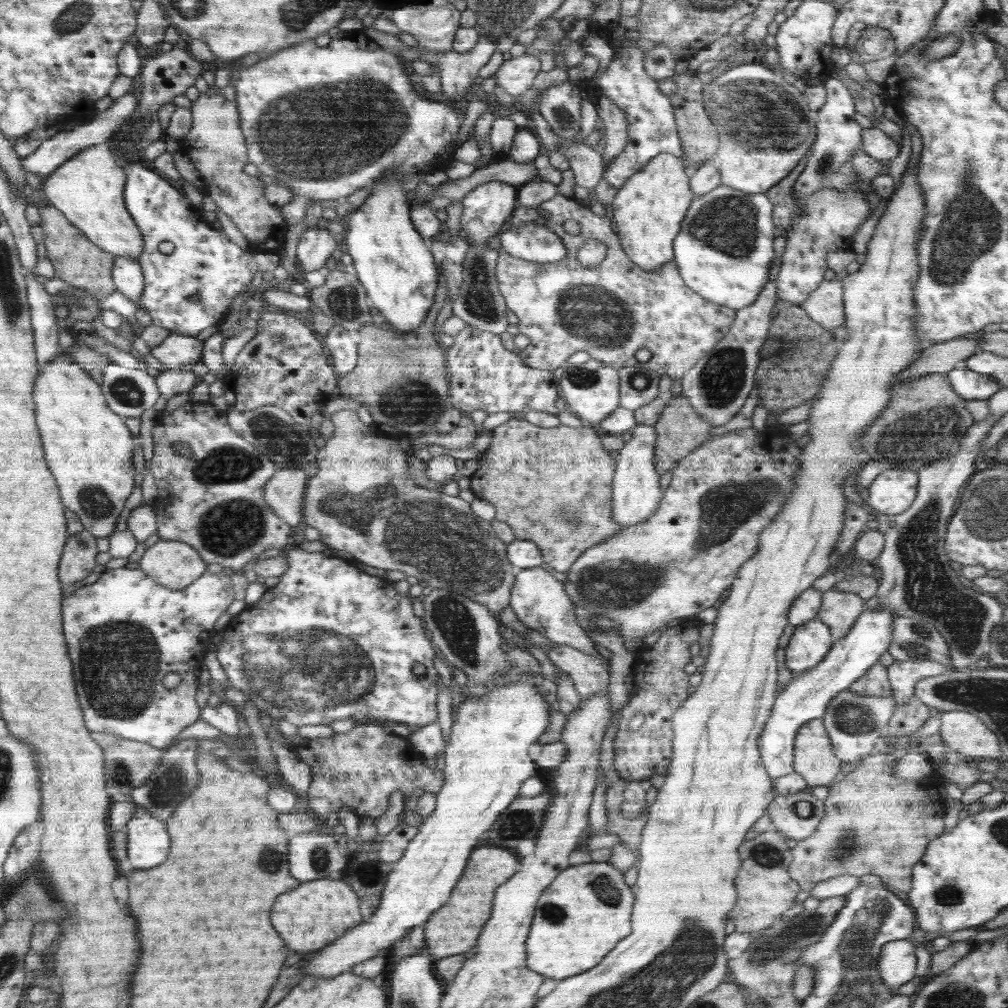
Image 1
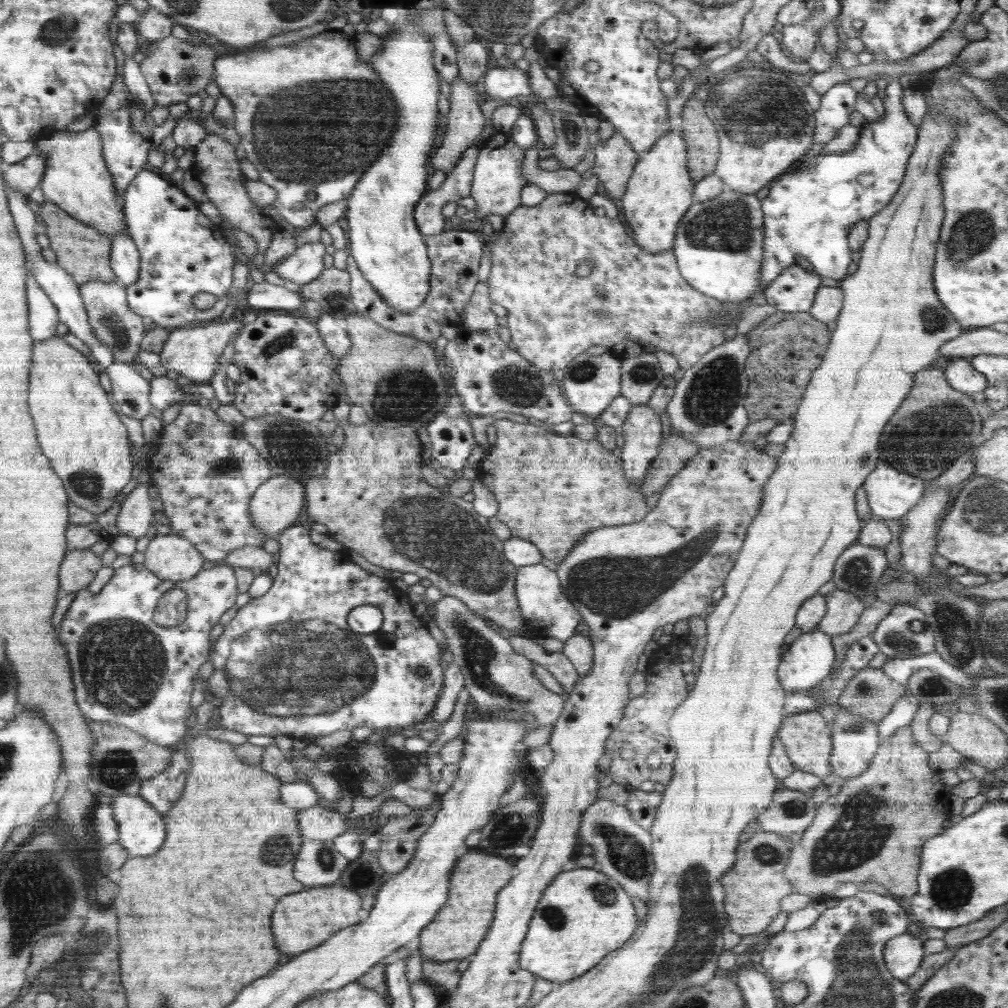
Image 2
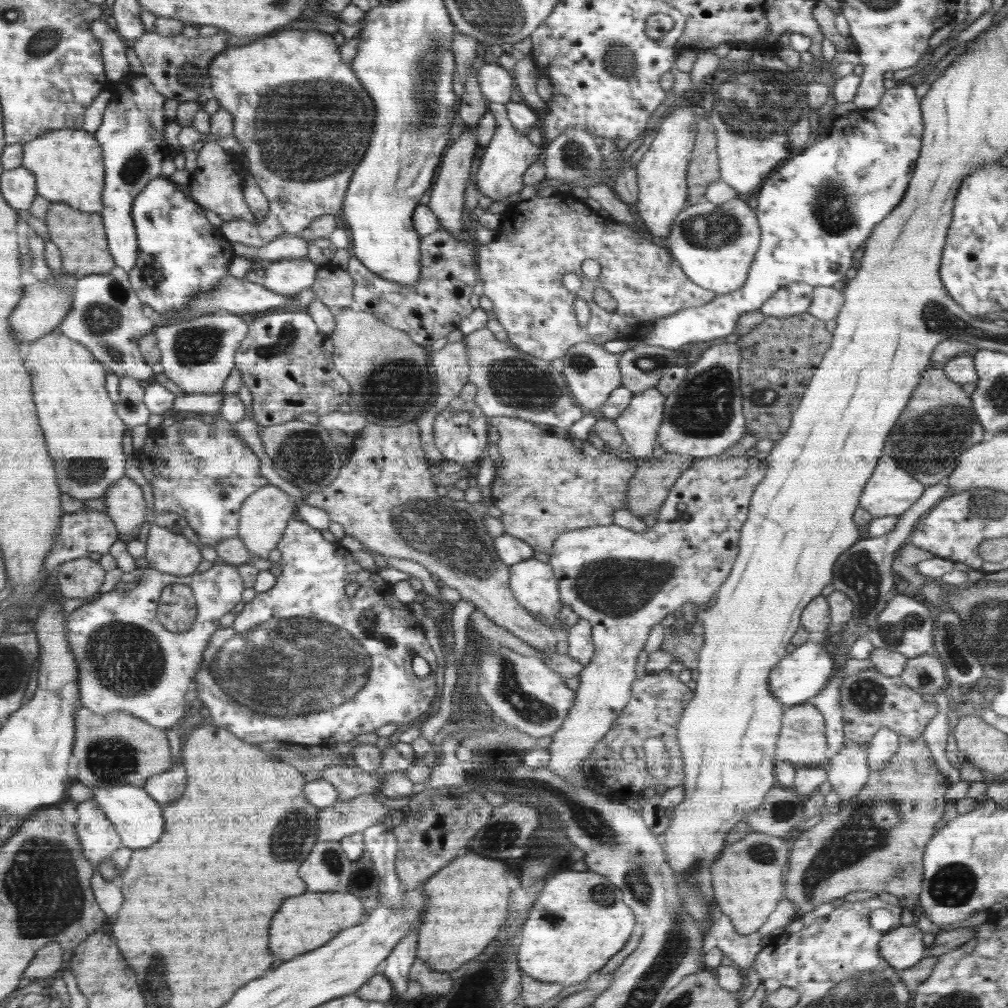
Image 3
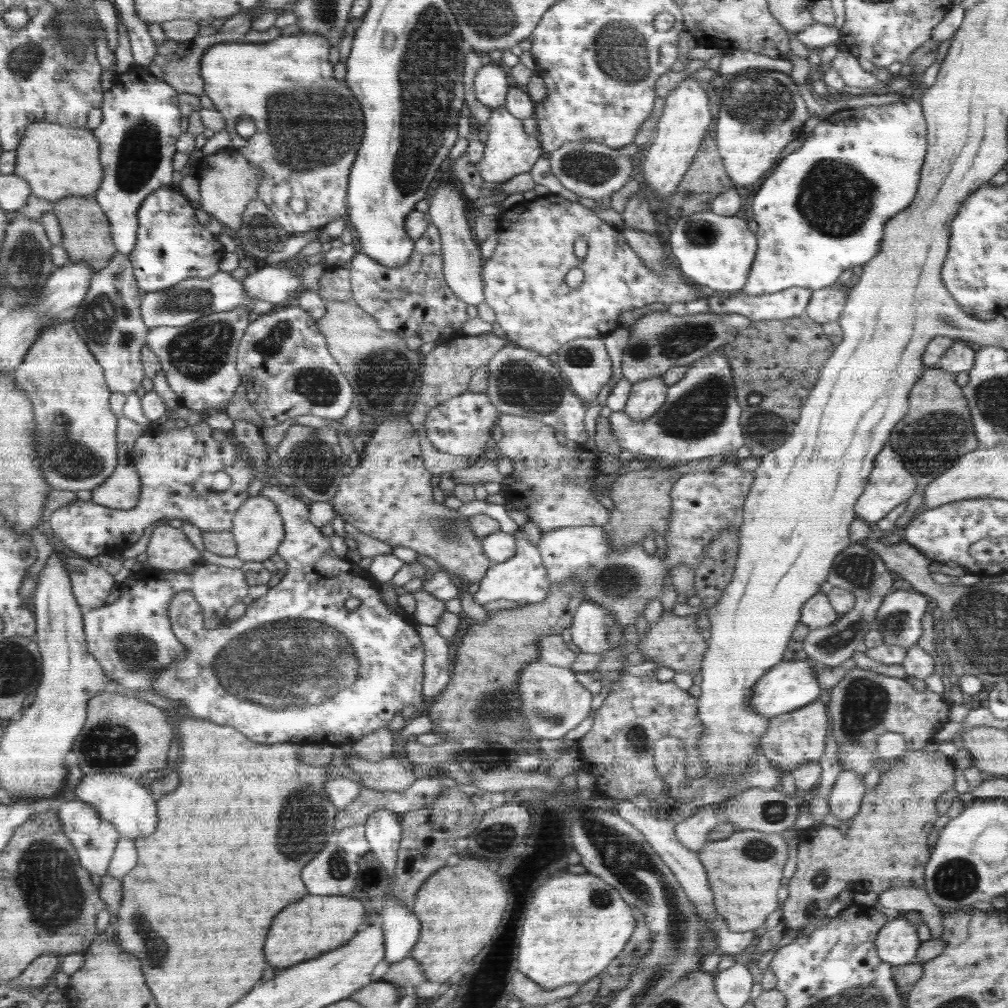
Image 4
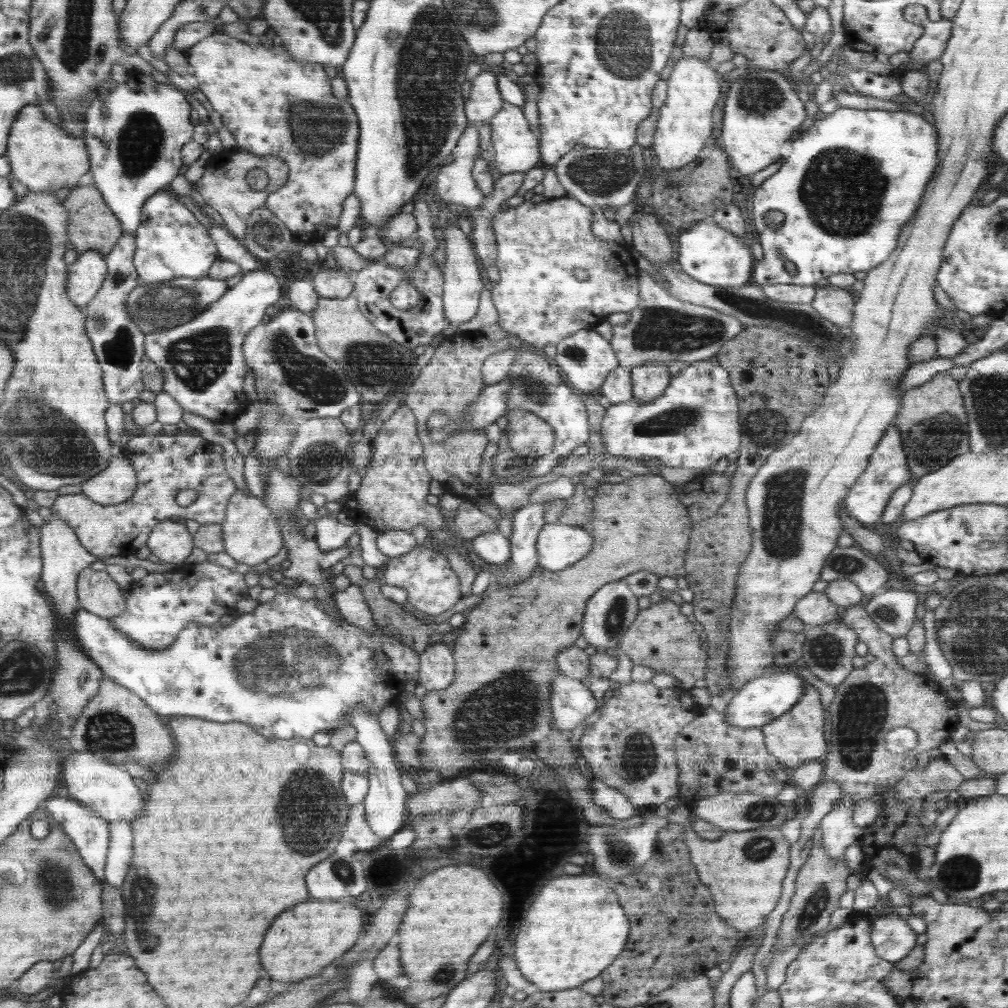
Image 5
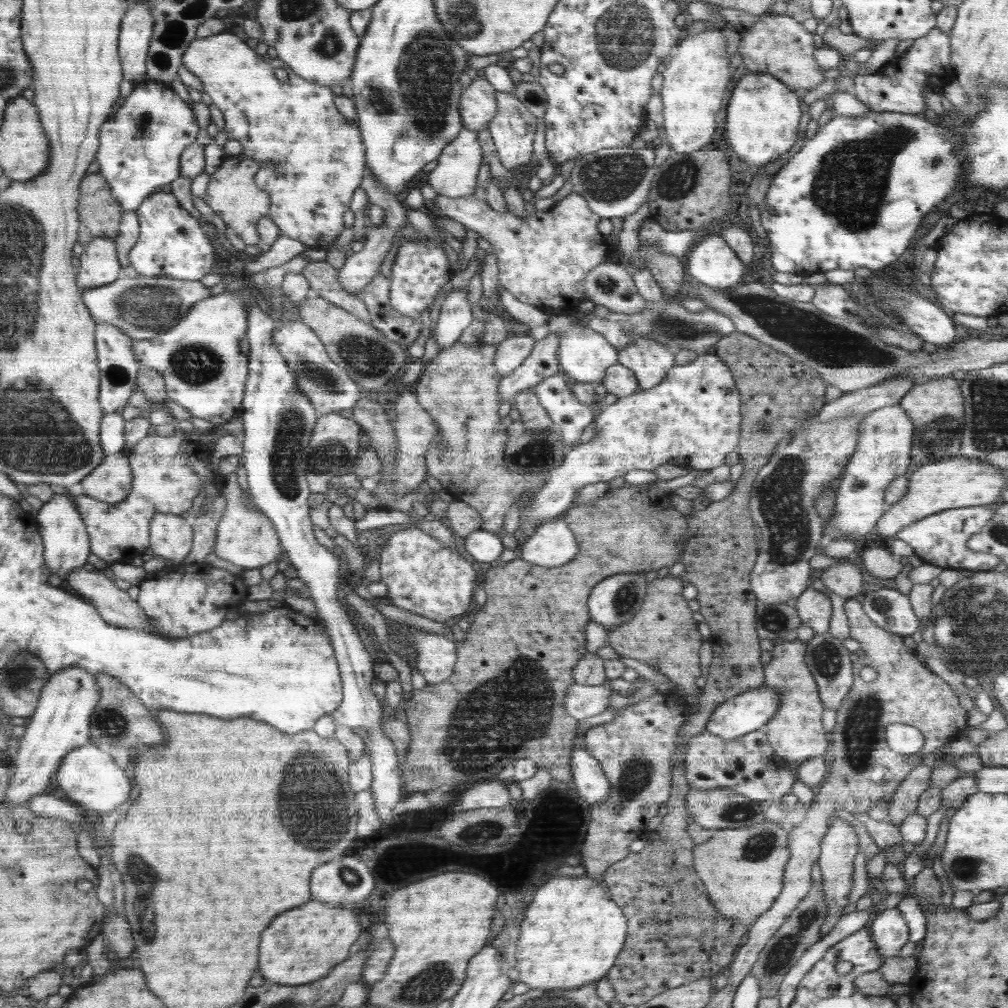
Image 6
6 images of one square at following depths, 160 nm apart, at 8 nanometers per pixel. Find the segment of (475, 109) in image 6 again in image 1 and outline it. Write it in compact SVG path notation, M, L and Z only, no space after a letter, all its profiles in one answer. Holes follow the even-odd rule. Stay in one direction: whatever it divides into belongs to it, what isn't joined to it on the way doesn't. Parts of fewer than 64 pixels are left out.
M524 53L518 57L506 57L506 61L495 72L495 81L504 92L520 96L534 84L534 77L540 72L540 59Z

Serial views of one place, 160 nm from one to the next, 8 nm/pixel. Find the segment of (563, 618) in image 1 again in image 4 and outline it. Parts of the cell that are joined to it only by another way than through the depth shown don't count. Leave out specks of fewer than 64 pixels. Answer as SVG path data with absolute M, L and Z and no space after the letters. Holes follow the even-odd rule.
M521 527L514 533L517 539L518 549L514 557L506 562L493 565L488 570L488 574L479 582L478 591L473 594L474 602L478 605L484 605L488 602L500 600L515 601L520 604L538 604L546 600L550 593L552 580L548 577L548 570L541 558L539 548L528 539L528 536L522 532Z

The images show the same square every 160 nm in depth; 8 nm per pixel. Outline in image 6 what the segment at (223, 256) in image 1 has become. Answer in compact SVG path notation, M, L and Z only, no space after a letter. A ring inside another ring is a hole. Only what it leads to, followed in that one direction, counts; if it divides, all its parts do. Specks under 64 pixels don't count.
M163 191L151 194L135 211L140 219L140 236L128 259L129 265L139 275L199 281L214 269L217 259L214 259L216 251L213 243L197 218L178 204L174 194Z

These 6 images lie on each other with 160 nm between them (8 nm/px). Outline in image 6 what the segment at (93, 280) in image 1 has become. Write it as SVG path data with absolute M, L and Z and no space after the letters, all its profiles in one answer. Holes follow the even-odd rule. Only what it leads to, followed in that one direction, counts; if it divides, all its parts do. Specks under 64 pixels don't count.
M100 173L86 175L86 182L81 182L80 202L82 226L79 242L84 245L98 237L116 238L123 208Z

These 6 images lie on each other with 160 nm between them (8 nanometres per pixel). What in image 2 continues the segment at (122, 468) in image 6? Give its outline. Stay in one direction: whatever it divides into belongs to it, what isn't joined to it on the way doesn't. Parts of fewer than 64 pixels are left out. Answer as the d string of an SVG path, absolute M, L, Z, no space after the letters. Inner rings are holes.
M150 482L140 483L126 495L117 514L118 534L128 535L135 539L146 535L150 524L154 521L153 515L156 511L148 495L150 485L152 485Z

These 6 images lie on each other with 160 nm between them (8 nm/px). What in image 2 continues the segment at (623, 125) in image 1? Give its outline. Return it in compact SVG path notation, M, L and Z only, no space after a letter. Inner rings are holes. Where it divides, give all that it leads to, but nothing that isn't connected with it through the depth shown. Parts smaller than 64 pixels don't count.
M619 132L597 144L593 154L595 162L591 170L597 175L602 190L608 198L621 199L640 155Z

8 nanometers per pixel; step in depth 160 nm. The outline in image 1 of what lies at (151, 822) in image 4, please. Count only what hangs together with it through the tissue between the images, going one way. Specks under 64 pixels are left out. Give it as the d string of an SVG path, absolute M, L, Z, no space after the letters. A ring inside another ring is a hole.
M138 807L127 822L127 858L124 875L132 868L154 868L168 856L166 824Z

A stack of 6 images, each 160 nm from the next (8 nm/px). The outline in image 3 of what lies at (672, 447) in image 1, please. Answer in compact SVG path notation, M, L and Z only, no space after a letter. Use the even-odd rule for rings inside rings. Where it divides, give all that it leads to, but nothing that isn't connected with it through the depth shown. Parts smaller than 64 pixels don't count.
M668 452L660 459L650 458L648 462L644 463L641 468L637 470L637 474L630 485L628 486L628 506L634 516L643 519L643 516L652 514L653 512L659 512L659 508L664 504L666 497L672 491L673 486L677 482L677 478L681 477L690 466L695 462L694 457L689 455L676 455L673 452Z

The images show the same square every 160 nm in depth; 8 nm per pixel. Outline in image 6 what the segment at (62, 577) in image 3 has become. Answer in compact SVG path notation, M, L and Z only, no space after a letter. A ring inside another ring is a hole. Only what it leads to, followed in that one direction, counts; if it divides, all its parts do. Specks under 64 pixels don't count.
M82 567L70 572L65 584L92 602L106 622L130 630L147 630L151 618L106 575Z

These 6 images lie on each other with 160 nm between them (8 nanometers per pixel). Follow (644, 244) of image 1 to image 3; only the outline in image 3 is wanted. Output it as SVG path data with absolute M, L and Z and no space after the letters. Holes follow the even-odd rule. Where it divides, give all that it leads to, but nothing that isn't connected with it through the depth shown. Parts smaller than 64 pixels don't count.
M694 103L677 108L661 120L661 125L650 148L638 163L639 186L638 214L648 228L647 237L668 236L672 232L673 220L684 210L688 200L688 168L697 135L697 116Z

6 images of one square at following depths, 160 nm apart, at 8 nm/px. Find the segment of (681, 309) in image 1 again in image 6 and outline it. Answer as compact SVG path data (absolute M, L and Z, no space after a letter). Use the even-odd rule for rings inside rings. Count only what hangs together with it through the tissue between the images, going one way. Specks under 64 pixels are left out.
M573 191L550 210L525 213L525 216L511 212L500 214L480 194L460 198L437 194L433 205L436 213L461 222L492 244L497 256L500 288L506 288L520 302L543 310L550 320L571 319L587 313L589 306L581 282L589 270L604 263L608 244L596 230L600 215L590 210L582 195Z

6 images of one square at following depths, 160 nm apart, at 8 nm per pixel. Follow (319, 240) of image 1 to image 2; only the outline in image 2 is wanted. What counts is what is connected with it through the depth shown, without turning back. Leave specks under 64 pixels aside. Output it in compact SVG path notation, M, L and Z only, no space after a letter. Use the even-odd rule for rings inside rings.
M321 242L305 243L272 268L280 278L296 284L308 284L320 277L324 268L326 246Z

